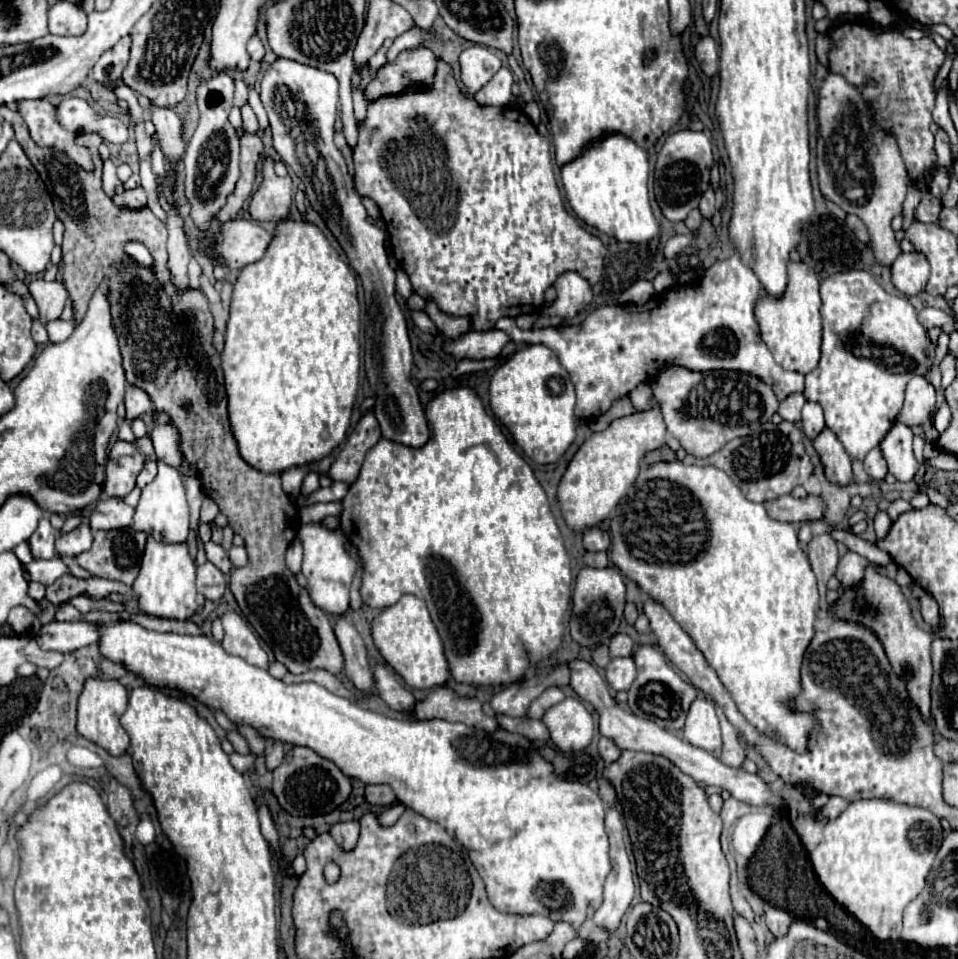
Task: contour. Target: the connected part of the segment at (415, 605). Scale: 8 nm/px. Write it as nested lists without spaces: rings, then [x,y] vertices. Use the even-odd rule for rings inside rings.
[[[402,595],[398,603],[386,607],[374,617],[372,639],[384,661],[414,689],[432,689],[448,679],[448,661],[444,657],[442,641],[430,619],[426,603],[414,595]]]

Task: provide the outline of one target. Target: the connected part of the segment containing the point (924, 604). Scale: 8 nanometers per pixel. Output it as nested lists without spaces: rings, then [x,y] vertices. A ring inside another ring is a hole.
[[[926,593],[922,599],[920,599],[920,613],[924,617],[924,621],[928,625],[936,625],[938,623],[938,605],[934,601],[934,597],[930,597],[930,593]]]

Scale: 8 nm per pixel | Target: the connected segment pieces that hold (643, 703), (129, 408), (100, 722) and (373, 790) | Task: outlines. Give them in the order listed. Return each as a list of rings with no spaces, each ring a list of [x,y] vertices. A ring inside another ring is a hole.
[[[642,645],[634,655],[634,663],[638,667],[638,677],[628,691],[628,705],[630,705],[632,713],[638,715],[638,717],[644,717],[644,719],[650,719],[664,729],[672,729],[672,731],[682,729],[688,707],[698,697],[696,689],[690,683],[686,683],[668,665],[664,653],[654,649],[652,645]]]
[[[134,385],[126,387],[126,421],[132,421],[136,417],[142,417],[152,409],[150,395],[144,389],[138,389]]]
[[[90,677],[90,679],[86,679],[84,689],[80,693],[80,699],[78,699],[76,729],[82,737],[104,747],[110,755],[122,755],[130,747],[130,737],[120,725],[120,715],[126,711],[126,707],[128,707],[128,691],[120,681]]]
[[[366,785],[366,801],[370,805],[386,807],[386,805],[394,805],[398,799],[388,785]]]

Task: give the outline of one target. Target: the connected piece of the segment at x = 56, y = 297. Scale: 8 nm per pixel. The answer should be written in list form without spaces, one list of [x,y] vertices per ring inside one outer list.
[[[34,279],[28,287],[40,309],[40,321],[46,325],[48,321],[58,319],[70,297],[66,293],[66,287],[60,281],[44,281],[44,279]]]

